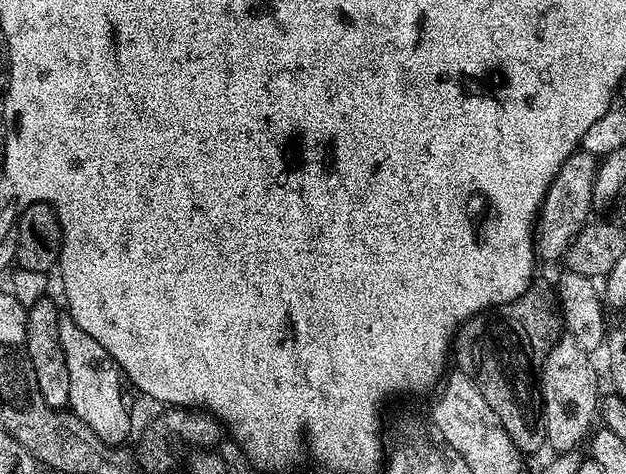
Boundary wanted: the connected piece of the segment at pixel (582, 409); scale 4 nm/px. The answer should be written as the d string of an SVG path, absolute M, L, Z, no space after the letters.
M565 336L554 344L541 366L541 409L545 411L545 441L550 451L576 451L577 445L581 441L584 443L594 429L593 417L597 414L597 370L589 358L592 358L590 351L584 350L575 339Z

